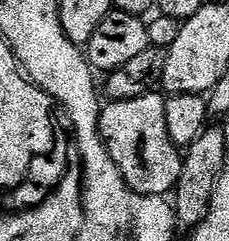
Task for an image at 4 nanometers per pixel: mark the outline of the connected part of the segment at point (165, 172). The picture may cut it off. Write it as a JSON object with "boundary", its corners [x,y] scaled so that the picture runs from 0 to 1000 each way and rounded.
{"boundary":[[[677,373],[611,407],[476,419],[445,452],[437,539],[489,672],[524,705],[541,755],[616,813],[725,813],[755,801],[795,718],[799,635],[734,556],[716,494],[725,398]]]}

